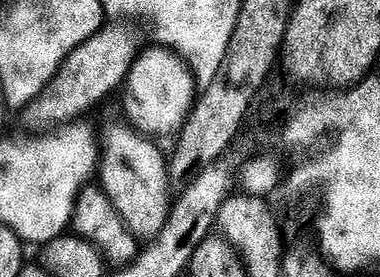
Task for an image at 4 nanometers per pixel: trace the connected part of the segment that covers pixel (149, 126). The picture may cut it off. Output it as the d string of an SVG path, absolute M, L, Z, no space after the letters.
M154 45L142 52L139 58L131 66L131 72L127 74L125 92L127 91L127 100L124 101L123 107L127 110L127 115L131 118L130 126L134 130L142 133L147 137L160 137L159 135L174 136L183 128L188 115L191 114L192 106L197 98L197 80L191 68L175 53L163 45Z

